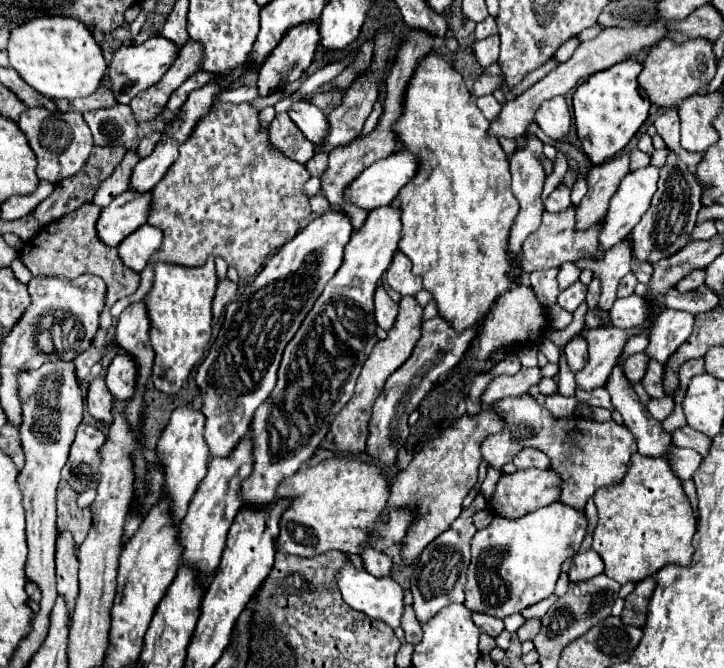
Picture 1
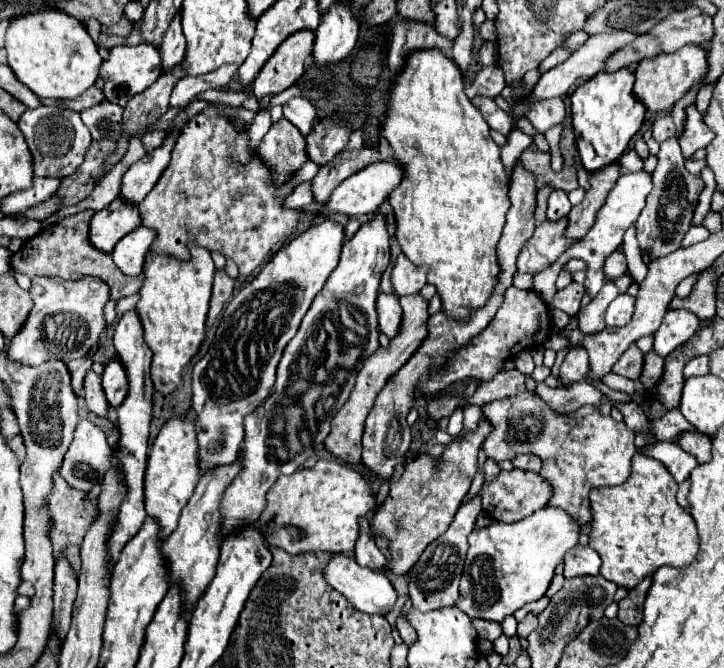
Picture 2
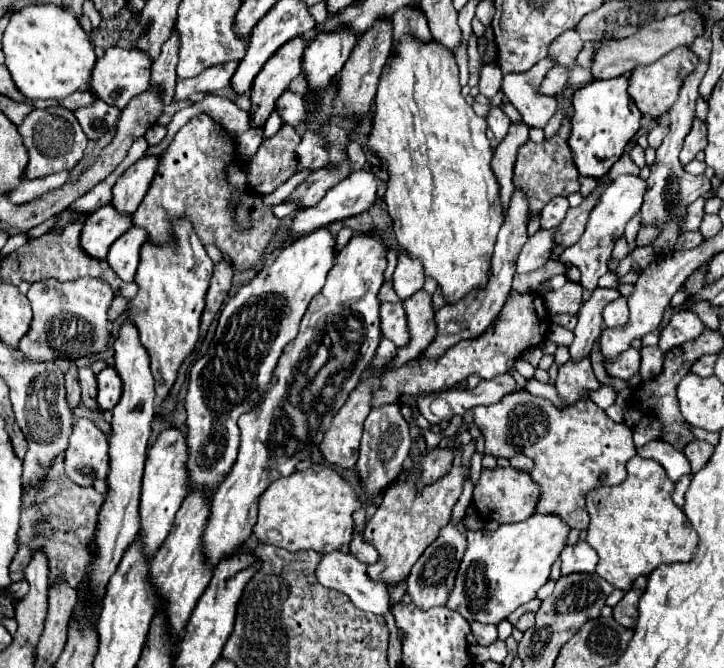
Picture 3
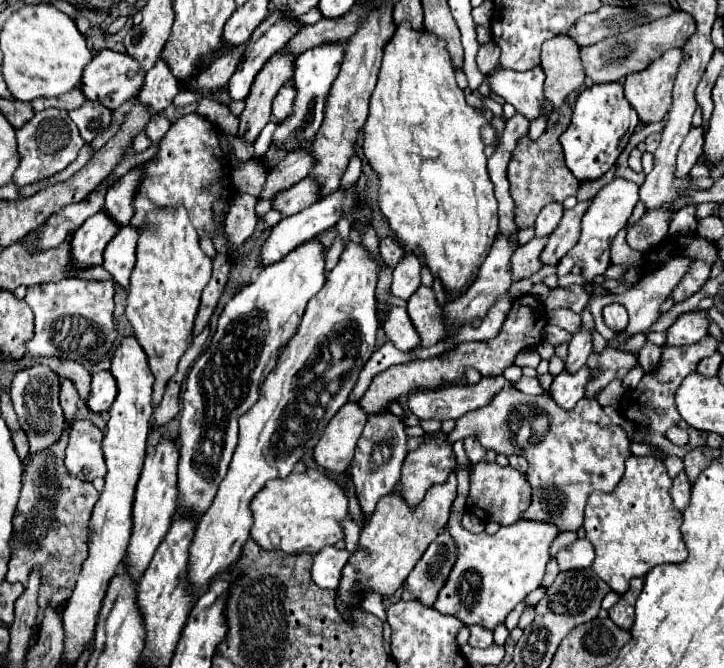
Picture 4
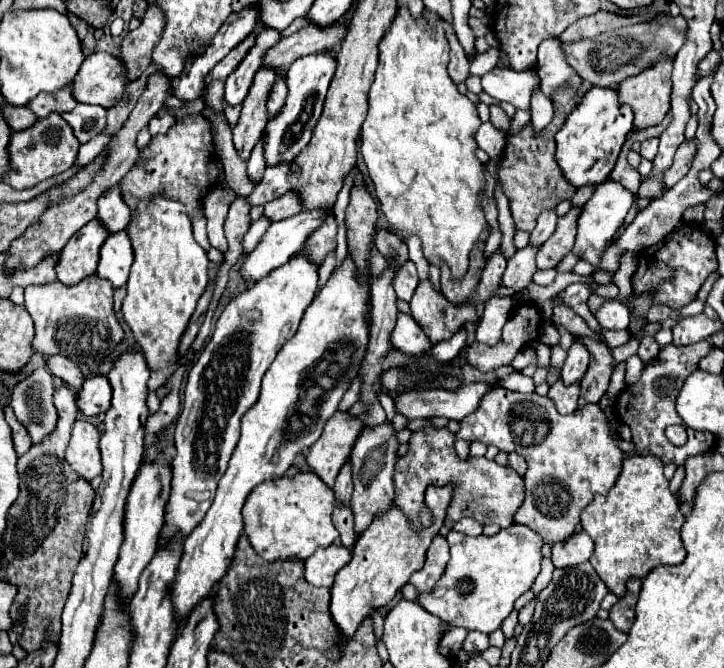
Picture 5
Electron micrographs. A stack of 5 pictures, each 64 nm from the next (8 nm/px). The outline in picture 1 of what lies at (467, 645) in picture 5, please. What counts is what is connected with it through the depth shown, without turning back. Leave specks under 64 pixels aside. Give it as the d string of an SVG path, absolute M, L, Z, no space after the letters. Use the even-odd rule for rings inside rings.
M474 612L472 614L472 620L480 628L480 632L484 632L484 634L488 634L492 638L496 638L504 630L504 622L498 620L498 618L494 618L494 616L486 616L486 614Z

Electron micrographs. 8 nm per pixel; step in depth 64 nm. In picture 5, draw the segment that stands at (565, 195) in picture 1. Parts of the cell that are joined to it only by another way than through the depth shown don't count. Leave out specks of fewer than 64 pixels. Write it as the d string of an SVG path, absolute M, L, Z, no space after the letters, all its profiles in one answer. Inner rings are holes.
M546 210L546 212L538 218L536 228L530 232L530 242L528 242L528 244L534 246L534 248L542 246L542 244L552 236L552 232L554 232L554 228L556 228L556 222L558 222L556 212L554 212L554 210Z

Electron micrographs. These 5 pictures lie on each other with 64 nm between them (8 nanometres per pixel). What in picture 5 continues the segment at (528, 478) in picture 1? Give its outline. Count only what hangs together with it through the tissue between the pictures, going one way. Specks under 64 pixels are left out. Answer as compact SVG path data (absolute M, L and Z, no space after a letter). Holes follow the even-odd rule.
M426 426L414 432L408 440L408 452L398 458L394 472L394 506L398 506L412 524L414 530L426 528L432 524L432 514L426 508L424 492L430 484L436 486L452 486L452 500L446 510L446 520L440 528L440 536L446 536L456 520L470 516L480 524L498 524L500 528L508 528L516 510L524 500L524 480L512 472L508 466L500 466L496 462L482 458L458 458L454 450L456 436L448 428Z

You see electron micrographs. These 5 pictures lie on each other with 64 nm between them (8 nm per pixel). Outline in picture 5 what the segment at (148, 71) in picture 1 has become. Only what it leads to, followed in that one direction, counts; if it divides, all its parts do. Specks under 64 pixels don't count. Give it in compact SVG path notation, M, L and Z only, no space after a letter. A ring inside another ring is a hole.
M108 52L90 54L72 80L72 96L84 104L114 106L128 86L126 70L118 58Z

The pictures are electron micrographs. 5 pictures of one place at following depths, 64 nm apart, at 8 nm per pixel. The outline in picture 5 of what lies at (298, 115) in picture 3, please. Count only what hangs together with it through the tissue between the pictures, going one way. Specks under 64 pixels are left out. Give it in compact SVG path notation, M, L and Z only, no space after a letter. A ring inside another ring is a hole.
M280 78L272 86L272 92L268 94L268 116L276 116L284 106L284 100L286 100L286 82L284 78Z

